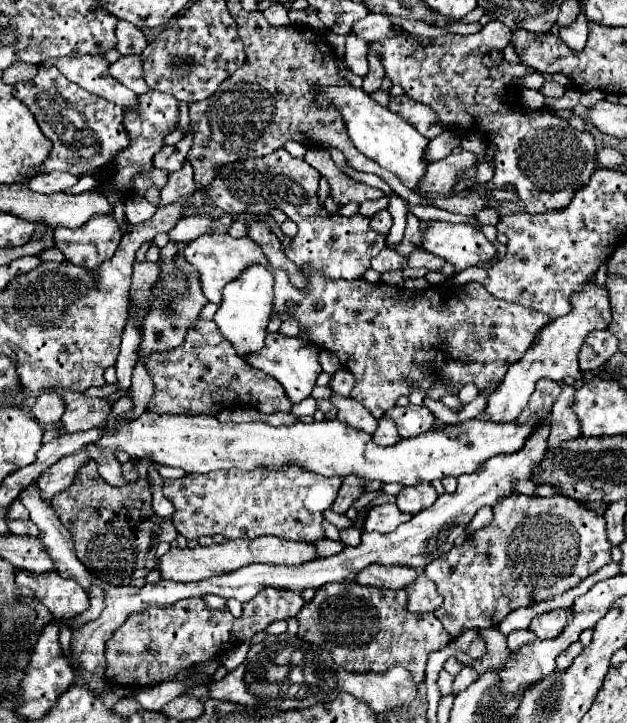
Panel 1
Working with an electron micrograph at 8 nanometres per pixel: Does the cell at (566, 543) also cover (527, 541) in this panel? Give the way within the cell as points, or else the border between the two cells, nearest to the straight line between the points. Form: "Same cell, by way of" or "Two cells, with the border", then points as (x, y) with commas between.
Same cell, by way of (549, 542)

